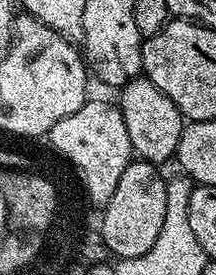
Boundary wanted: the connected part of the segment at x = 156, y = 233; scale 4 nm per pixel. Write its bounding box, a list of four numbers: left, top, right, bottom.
[101,159,168,258]

